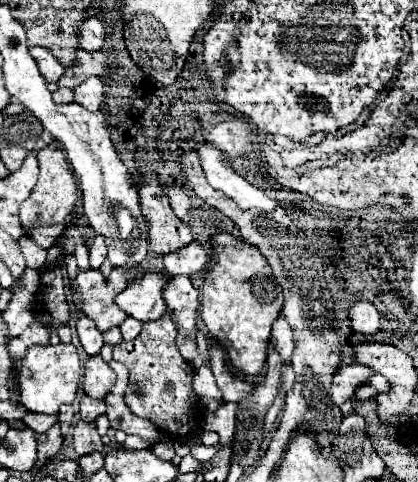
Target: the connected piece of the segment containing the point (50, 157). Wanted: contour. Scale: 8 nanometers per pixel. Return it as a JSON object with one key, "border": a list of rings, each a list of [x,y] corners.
{"border":[[[52,143],[45,145],[39,153],[37,153],[39,164],[39,180],[33,193],[29,195],[27,201],[23,201],[21,205],[21,225],[27,233],[27,237],[31,237],[37,245],[41,245],[43,249],[49,249],[55,245],[55,241],[63,235],[63,229],[67,227],[67,217],[71,215],[77,199],[79,199],[79,187],[77,187],[77,179],[67,163],[65,151],[59,145]]]}

